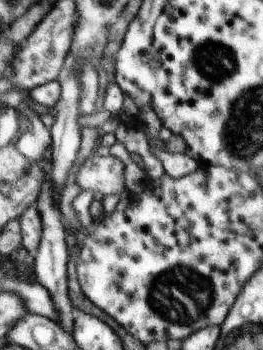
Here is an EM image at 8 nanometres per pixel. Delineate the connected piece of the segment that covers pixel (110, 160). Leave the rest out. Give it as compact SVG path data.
M113 155L91 156L80 166L76 181L82 190L101 192L105 197L122 196L125 194L123 170L123 162Z

